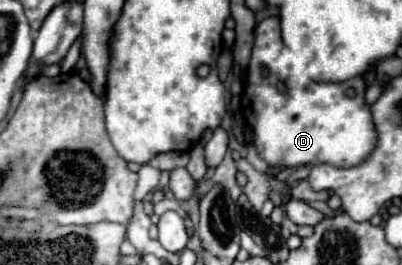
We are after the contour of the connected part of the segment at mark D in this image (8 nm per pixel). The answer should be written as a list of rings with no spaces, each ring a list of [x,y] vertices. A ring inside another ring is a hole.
[[[266,17],[256,25],[248,81],[242,93],[242,115],[256,135],[254,145],[268,165],[358,165],[376,145],[370,107],[364,105],[366,85],[362,77],[338,85],[316,83],[312,71],[310,49],[290,49],[282,43],[278,17]],[[350,89],[354,95],[348,95]]]

